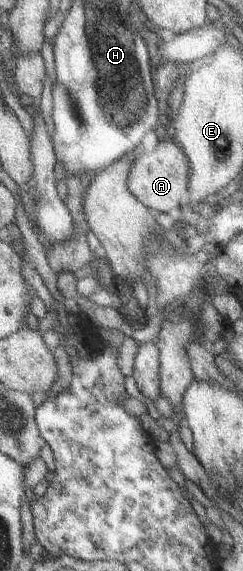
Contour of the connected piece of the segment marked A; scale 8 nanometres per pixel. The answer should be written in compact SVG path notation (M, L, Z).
M173 137L166 138L159 142L153 150L140 150L137 153L133 170L129 179L130 189L147 206L150 206L157 213L174 211L182 208L182 197L186 193L188 185L189 158L185 150Z

